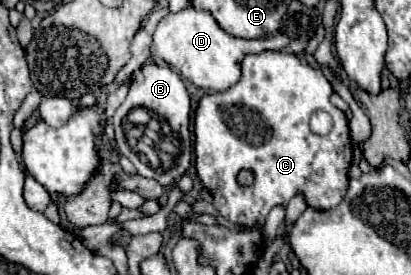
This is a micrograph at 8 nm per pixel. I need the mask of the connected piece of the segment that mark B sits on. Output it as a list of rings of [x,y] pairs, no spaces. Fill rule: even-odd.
[[[144,63],[144,65],[140,67],[140,75],[138,75],[138,71],[132,73],[132,81],[130,81],[128,95],[126,95],[124,103],[116,109],[114,119],[112,119],[114,129],[116,129],[118,151],[120,151],[120,155],[124,155],[124,157],[128,157],[128,159],[132,161],[132,165],[136,167],[136,173],[142,175],[142,177],[158,179],[162,185],[172,185],[172,181],[180,179],[180,177],[186,173],[190,161],[184,157],[176,167],[172,167],[172,169],[168,169],[168,171],[164,171],[164,173],[158,173],[158,171],[150,169],[146,163],[142,163],[140,157],[130,149],[130,145],[128,145],[128,141],[126,141],[126,137],[124,137],[124,131],[122,131],[122,119],[124,119],[134,107],[146,107],[146,109],[150,109],[150,111],[156,111],[160,117],[164,117],[164,119],[168,121],[168,125],[170,125],[172,129],[188,129],[188,127],[190,127],[190,95],[188,95],[188,91],[186,91],[186,85],[184,85],[184,81],[180,79],[180,75],[178,75],[176,71],[172,71],[170,67],[160,67],[160,65],[154,65],[154,63]]]

